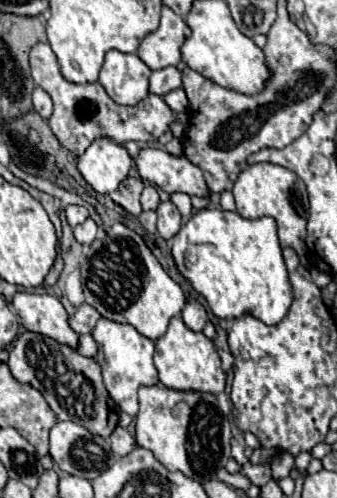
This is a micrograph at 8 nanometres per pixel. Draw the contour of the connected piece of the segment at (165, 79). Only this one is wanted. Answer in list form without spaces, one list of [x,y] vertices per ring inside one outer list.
[[[167,66],[163,70],[155,70],[149,80],[149,92],[157,96],[165,96],[167,92],[181,88],[181,70],[175,66]]]

